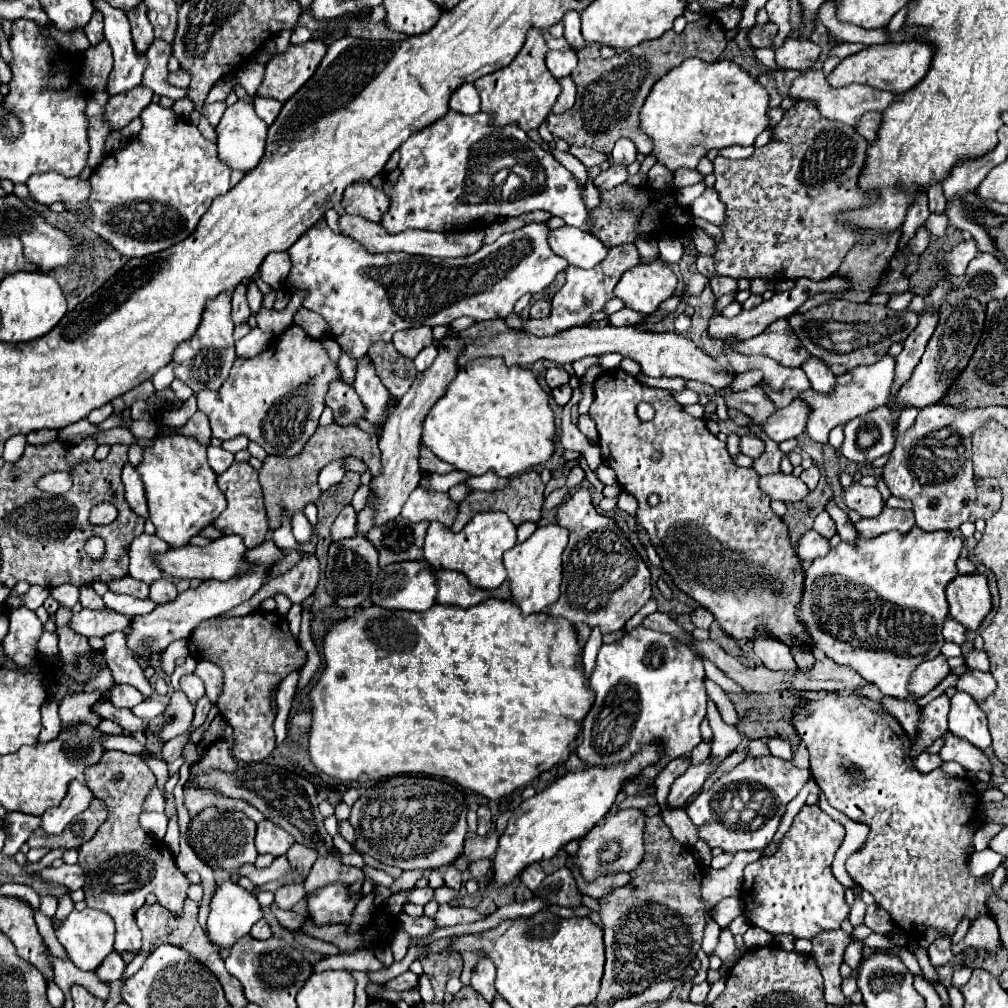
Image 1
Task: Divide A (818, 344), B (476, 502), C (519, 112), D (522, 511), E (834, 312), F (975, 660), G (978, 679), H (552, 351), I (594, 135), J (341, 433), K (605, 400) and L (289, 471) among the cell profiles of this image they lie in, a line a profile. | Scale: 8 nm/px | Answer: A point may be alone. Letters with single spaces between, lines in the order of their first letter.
A E
B D
C
F
G
H
I
J L
K

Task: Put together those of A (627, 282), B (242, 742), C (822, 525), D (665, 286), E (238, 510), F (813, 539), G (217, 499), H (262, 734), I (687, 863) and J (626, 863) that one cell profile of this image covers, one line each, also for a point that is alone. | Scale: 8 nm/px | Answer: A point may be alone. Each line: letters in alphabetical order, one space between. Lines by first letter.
A D
B H
C
E
F
G
I
J

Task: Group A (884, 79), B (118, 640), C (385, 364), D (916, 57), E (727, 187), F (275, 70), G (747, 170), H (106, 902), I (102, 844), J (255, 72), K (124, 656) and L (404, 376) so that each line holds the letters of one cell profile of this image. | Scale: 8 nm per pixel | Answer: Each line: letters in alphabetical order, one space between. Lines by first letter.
A D
B K
C L
E G
F
H I
J

